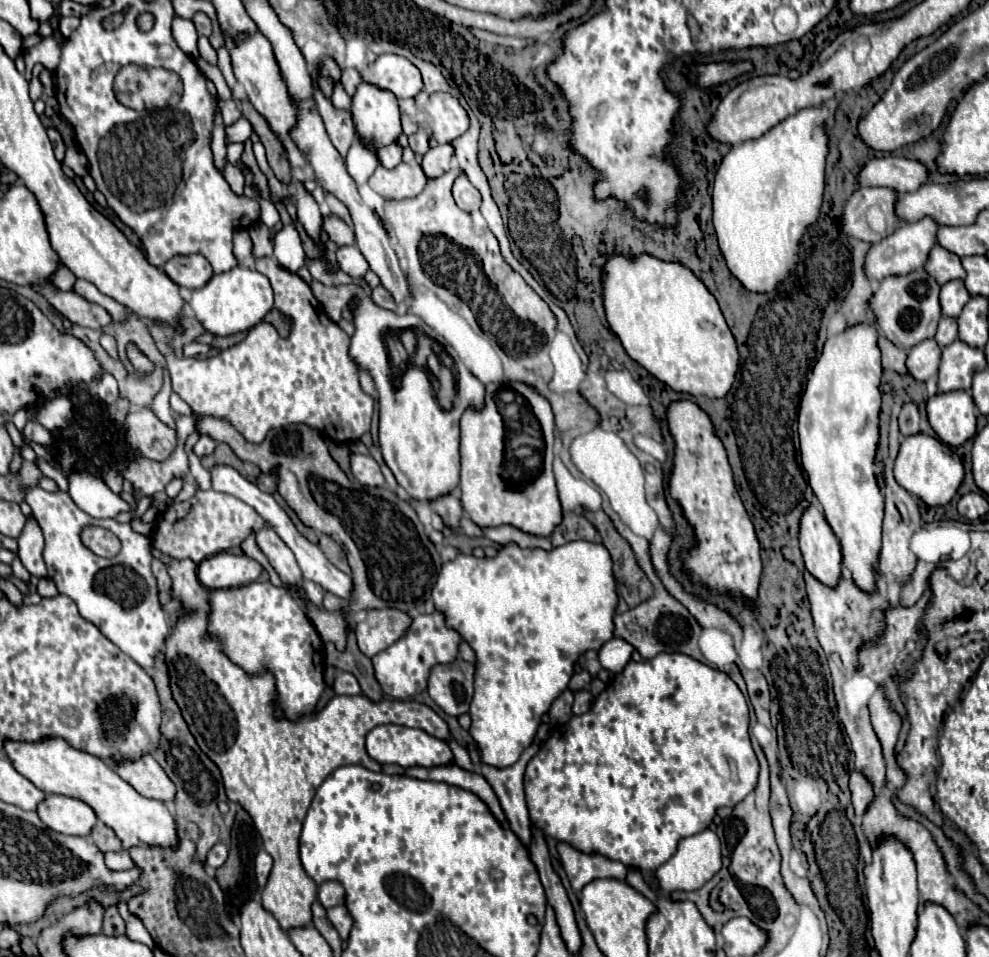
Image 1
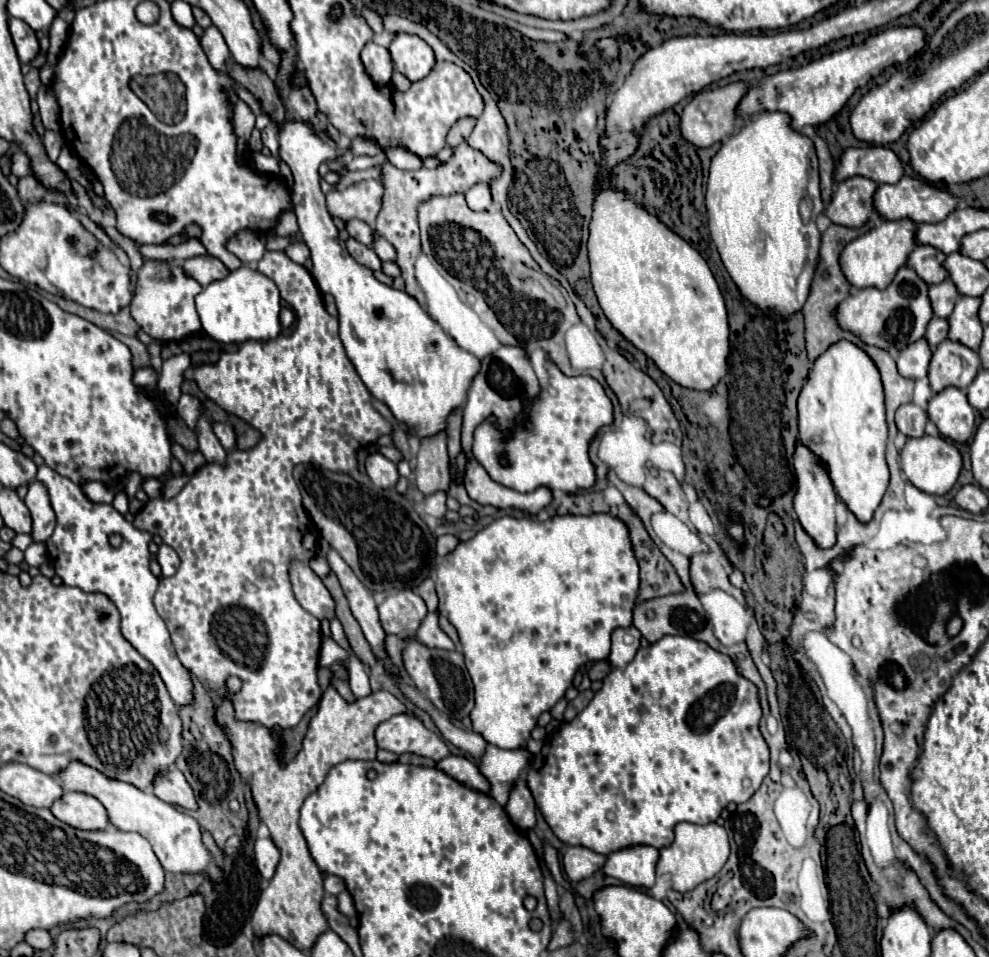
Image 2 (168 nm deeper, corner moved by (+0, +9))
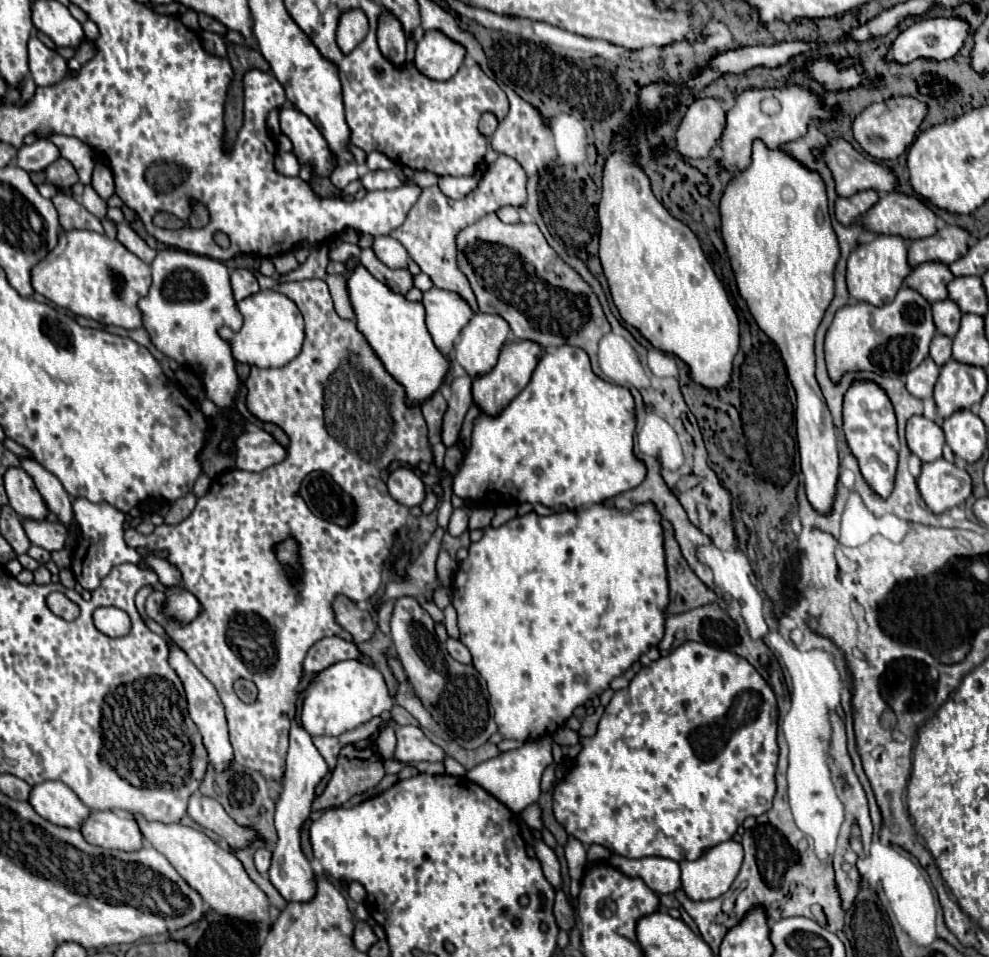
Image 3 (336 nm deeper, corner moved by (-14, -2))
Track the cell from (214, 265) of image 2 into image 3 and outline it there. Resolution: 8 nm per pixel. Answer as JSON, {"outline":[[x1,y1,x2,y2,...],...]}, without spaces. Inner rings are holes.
{"outline":[[238,269,238,271,232,271,230,275,230,285,232,285,232,293,234,293,234,299,240,301,256,291,260,291,258,287,258,281,256,277,252,275,250,269]]}

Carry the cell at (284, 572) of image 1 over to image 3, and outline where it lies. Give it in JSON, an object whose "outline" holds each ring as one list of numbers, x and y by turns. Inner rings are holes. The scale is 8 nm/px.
{"outline":[[336,595,334,617,338,619,338,625,352,635,354,643,368,641,376,631,376,623,372,621,372,615,366,609,362,611,358,603,354,603,352,599,346,599,346,595]]}

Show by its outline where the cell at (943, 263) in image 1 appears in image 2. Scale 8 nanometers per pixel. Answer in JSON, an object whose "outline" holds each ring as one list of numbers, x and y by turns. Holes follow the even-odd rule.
{"outline":[[914,246,906,266,910,266,926,284,940,284,948,276,948,272,942,268,944,260,946,256,932,246]]}

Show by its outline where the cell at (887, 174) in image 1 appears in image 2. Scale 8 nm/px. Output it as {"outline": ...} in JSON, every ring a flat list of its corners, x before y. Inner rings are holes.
{"outline":[[884,146,846,148,834,168,834,182,852,176,864,176,878,184,896,184,902,178,902,164,898,156]]}

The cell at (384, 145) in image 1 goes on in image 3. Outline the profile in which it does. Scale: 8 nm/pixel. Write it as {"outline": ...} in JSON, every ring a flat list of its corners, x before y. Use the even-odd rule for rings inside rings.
{"outline":[[386,11,378,23,378,47,390,63,402,67,406,61,406,35,396,19,392,19]]}

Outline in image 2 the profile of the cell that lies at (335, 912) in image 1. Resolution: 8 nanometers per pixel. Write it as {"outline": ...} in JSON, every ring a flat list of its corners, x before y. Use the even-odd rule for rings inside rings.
{"outline":[[346,890,338,894,338,908,340,908,348,918,354,918,354,916,356,916,356,908,354,908,352,896,350,896]]}

